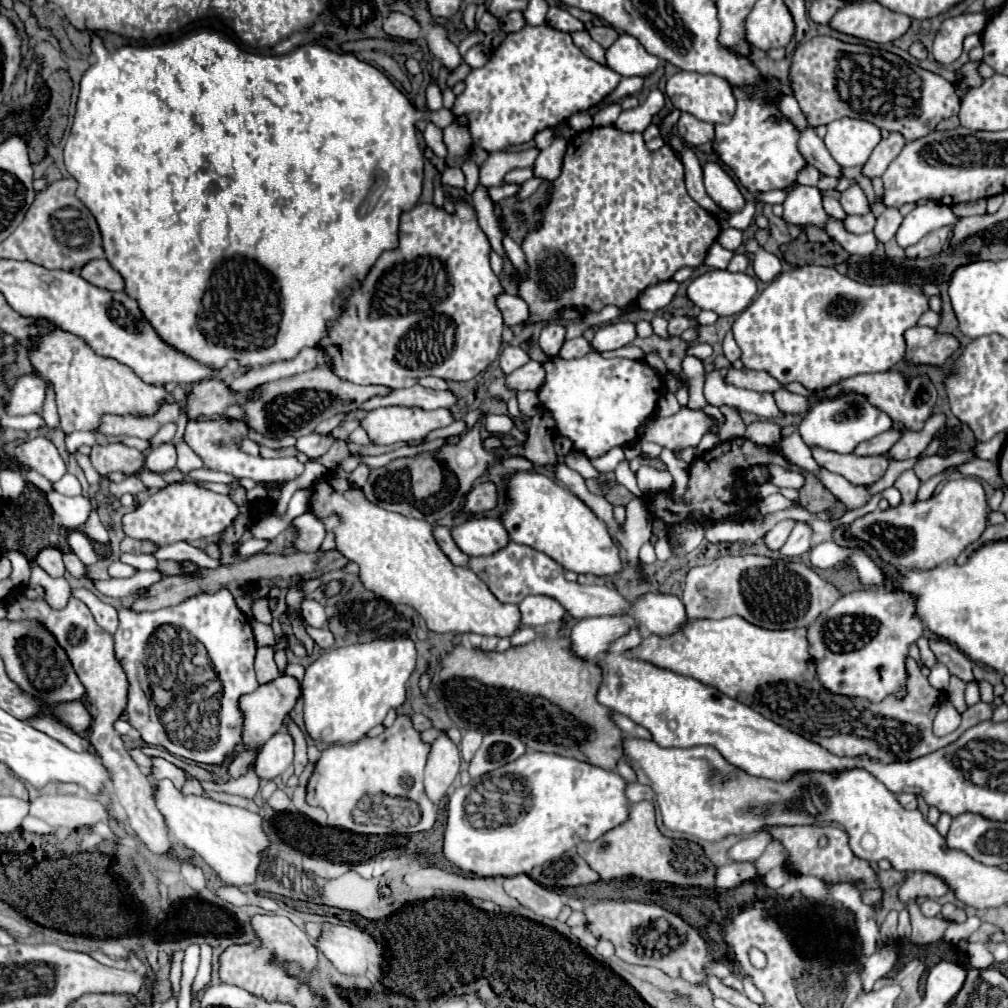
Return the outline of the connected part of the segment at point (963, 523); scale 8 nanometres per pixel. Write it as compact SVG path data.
M912 470L901 474L894 486L902 492L902 502L898 506L868 512L846 526L842 534L846 540L866 540L888 566L900 570L932 570L944 566L956 560L986 528L984 488L972 478L948 480L947 486L928 500L918 500L920 480Z

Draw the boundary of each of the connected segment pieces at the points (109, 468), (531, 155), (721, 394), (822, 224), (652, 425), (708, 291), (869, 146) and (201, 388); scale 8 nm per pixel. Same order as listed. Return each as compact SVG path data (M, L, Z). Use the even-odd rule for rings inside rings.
M120 444L95 446L88 458L100 476L110 476L112 472L122 472L130 476L136 474L140 466L144 466L144 458L140 450L126 448Z
M502 150L490 152L488 158L480 164L480 184L482 186L504 186L504 176L514 168L530 168L536 160L538 150Z
M718 368L708 374L704 396L710 404L730 406L736 412L752 412L762 420L770 420L780 414L770 392L754 392L754 390L738 388L734 384L728 384L724 378L726 378L726 368Z
M796 184L794 190L788 192L784 202L784 220L798 228L816 226L820 230L826 228L828 214L822 208L822 194L816 188Z
M682 408L678 414L670 418L652 416L642 426L640 440L658 442L670 450L678 446L696 446L708 426L710 426L710 420L704 412Z
M708 270L696 278L690 280L688 284L688 298L702 310L714 310L718 316L732 316L740 314L756 296L756 280L750 278L748 274L732 274L728 270Z
M840 118L828 124L824 144L832 158L842 166L862 166L880 142L880 128L866 120Z
M200 380L190 386L186 392L186 416L188 418L198 418L198 416L214 416L214 414L224 414L228 406L232 404L246 404L254 402L262 396L262 388L256 386L244 394L236 394L228 382L224 380Z

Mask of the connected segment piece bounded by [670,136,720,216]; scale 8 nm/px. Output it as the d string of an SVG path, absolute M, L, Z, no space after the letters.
M672 136L672 138L670 138L670 144L672 144L676 150L680 150L682 156L684 156L684 166L686 166L686 188L688 188L688 194L690 194L706 212L718 216L720 208L712 202L712 198L708 198L708 194L706 194L706 190L704 190L702 168L700 168L700 164L698 164L696 154L694 154L688 146L684 146L684 144L680 142L678 136Z

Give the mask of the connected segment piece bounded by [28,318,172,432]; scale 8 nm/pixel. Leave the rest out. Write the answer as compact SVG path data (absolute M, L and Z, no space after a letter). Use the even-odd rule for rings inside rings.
M36 318L36 324L40 326L40 334L30 338L34 344L32 350L28 350L28 358L32 366L54 384L56 390L56 402L58 402L58 414L60 414L60 426L64 432L74 432L74 430L96 430L98 428L98 418L102 414L154 414L164 400L172 400L172 394L166 392L164 388L158 388L154 384L146 384L140 380L132 368L126 364L120 364L114 358L104 358L98 356L82 338L76 334L58 328L54 322L46 318Z

